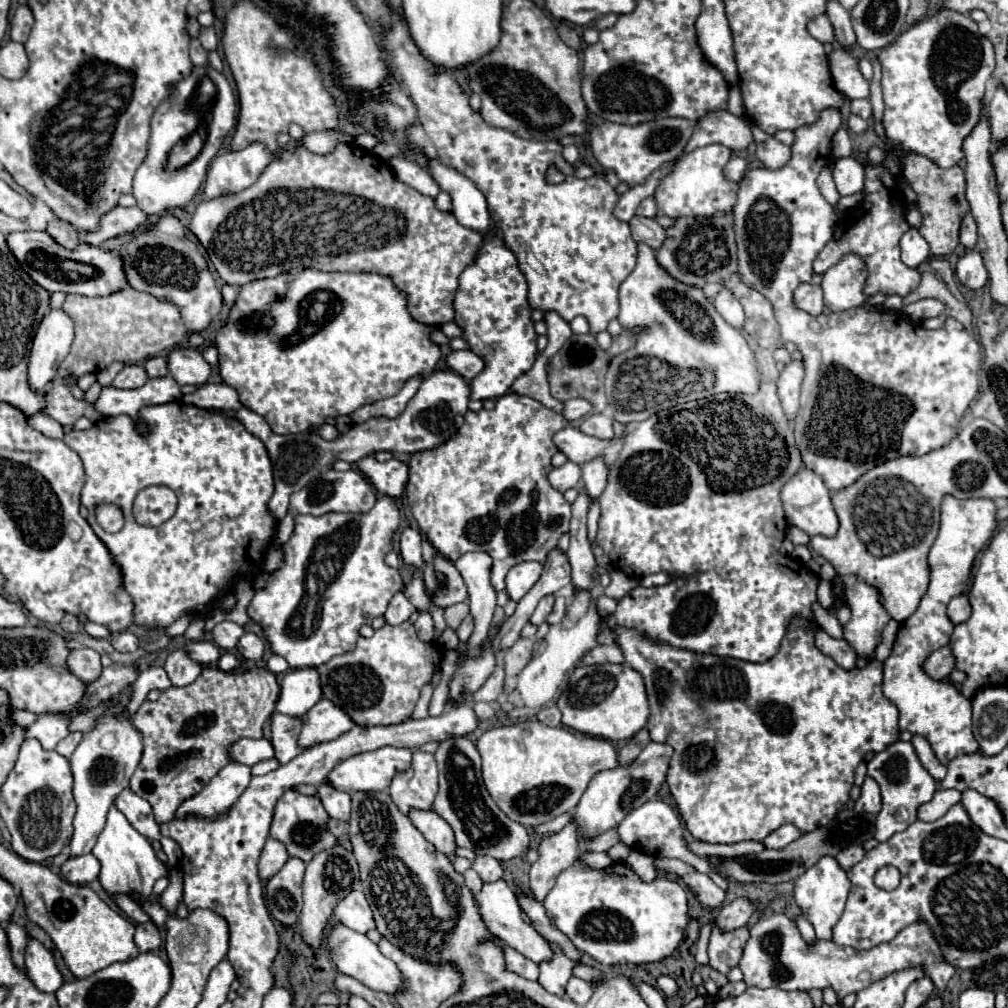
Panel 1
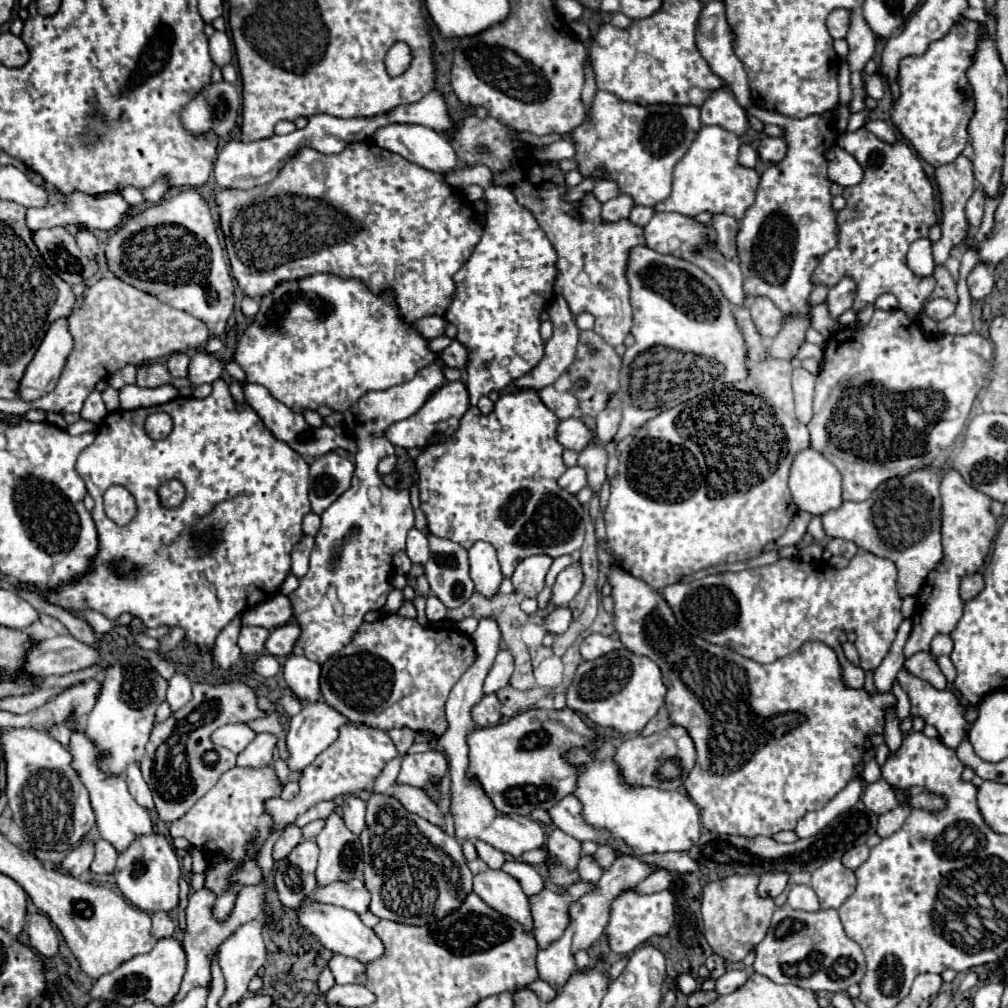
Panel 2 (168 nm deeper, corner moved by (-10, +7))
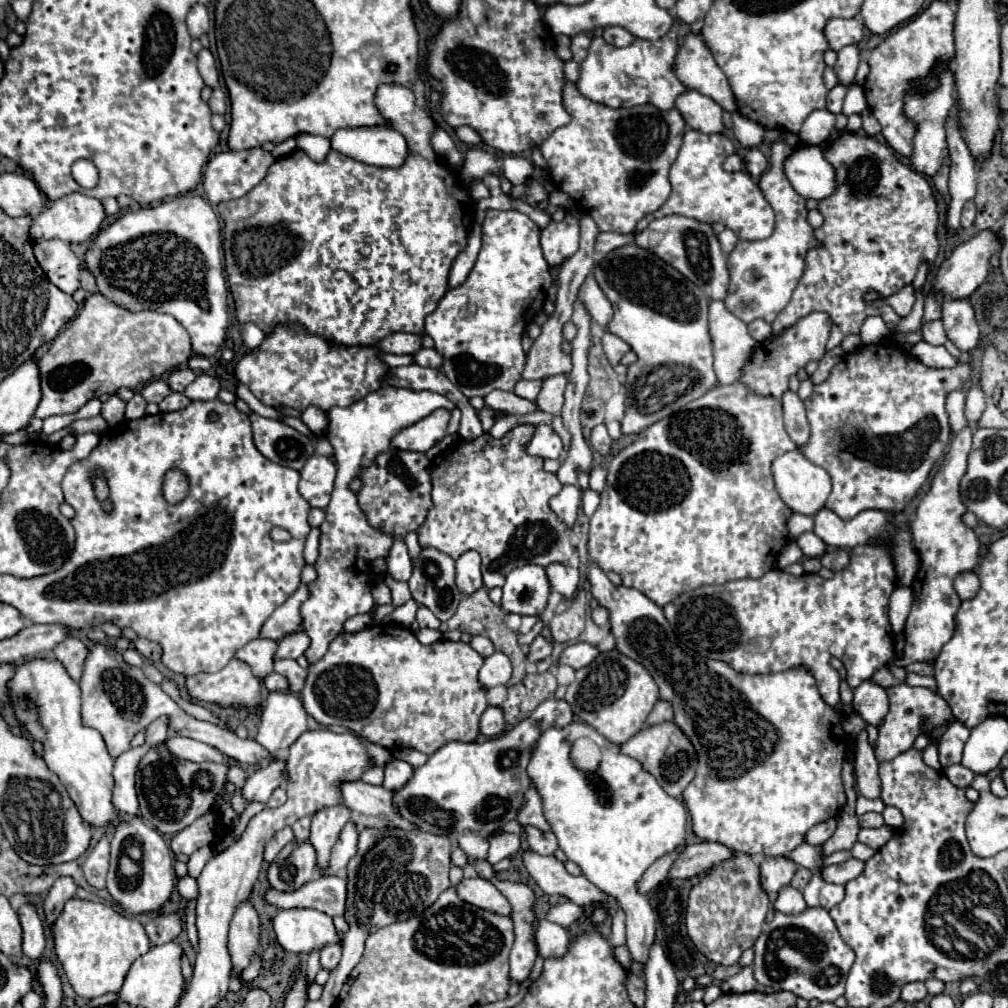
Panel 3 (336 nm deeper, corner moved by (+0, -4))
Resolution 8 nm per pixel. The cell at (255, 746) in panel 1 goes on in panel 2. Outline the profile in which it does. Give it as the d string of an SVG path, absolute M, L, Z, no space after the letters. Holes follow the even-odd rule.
M238 723L238 725L224 725L224 727L216 729L210 735L210 741L214 741L214 745L226 747L238 755L250 741L254 741L254 737L256 737L256 733L250 727L246 727L244 723Z

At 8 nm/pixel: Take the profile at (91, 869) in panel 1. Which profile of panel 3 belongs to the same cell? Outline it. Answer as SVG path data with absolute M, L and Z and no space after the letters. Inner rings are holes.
M102 836L84 862L84 878L88 880L90 886L94 886L94 888L106 886L108 858L110 858L110 842L106 836Z

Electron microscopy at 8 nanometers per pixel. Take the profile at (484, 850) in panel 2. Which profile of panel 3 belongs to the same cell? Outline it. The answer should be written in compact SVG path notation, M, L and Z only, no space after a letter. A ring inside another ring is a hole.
M466 832L458 838L458 846L466 852L468 860L486 860L488 856L488 840L482 834Z

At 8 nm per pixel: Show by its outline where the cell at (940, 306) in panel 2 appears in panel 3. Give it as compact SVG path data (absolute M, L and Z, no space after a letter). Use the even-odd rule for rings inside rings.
M932 320L932 322L924 322L922 324L922 338L930 344L944 344L946 342L946 334L944 334L944 326L942 320Z

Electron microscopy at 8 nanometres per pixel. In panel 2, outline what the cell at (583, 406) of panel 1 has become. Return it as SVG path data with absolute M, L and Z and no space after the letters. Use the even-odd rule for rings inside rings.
M552 385L538 391L542 403L552 409L560 419L568 419L578 413L578 399L572 393L558 393Z

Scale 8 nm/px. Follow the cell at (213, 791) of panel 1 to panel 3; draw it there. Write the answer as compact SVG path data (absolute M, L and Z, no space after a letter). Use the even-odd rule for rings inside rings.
M272 692L264 702L256 742L272 756L288 750L308 730L308 714L292 692Z

